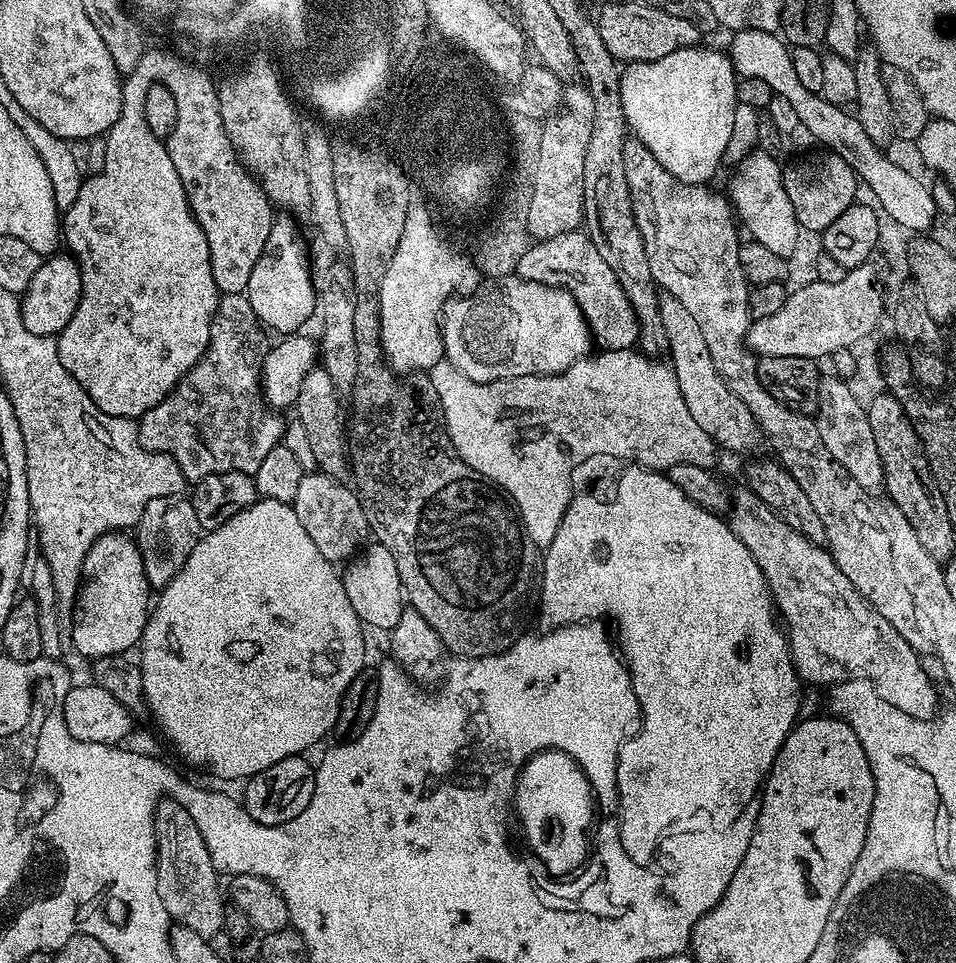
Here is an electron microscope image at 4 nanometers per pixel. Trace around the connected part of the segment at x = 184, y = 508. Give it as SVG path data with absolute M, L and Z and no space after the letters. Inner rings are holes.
M184 494L154 498L154 502L150 502L142 510L140 523L135 525L134 532L138 537L146 578L156 590L167 586L182 570L182 566L190 558L190 550L194 550L202 535L198 514L194 514L192 501Z

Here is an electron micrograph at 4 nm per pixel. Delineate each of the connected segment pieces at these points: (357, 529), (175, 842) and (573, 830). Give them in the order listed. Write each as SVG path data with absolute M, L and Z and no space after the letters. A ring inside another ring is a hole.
M319 470L305 473L292 503L298 520L305 527L306 534L313 539L314 546L327 561L335 564L349 561L363 547L370 534L359 495L349 485L346 487L342 483L337 477Z
M165 798L156 805L154 823L156 826L156 889L162 898L162 906L166 906L169 917L179 927L194 930L194 934L205 938L216 934L224 927L226 900L222 895L221 877L214 866L210 850L198 830L196 819L176 800Z
M548 749L532 756L524 764L516 780L514 808L524 830L522 833L524 839L530 842L530 845L536 845L541 865L549 875L556 878L567 877L575 873L587 861L592 831L596 822L596 817L594 818L596 797L584 771L576 760L570 758L565 752Z

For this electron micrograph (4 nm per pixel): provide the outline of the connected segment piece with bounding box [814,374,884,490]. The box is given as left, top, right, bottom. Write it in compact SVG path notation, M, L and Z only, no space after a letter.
M828 374L820 382L820 407L814 413L816 429L822 442L836 461L844 467L852 480L865 490L879 489L884 482L882 458L874 443L874 430L870 430L867 407L852 393L853 385L835 374Z

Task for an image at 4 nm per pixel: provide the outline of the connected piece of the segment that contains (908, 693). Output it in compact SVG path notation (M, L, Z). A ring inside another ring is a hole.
M747 486L735 489L730 523L742 546L754 554L754 562L758 562L762 570L768 584L768 595L772 597L779 619L786 629L786 643L788 651L792 653L792 665L796 667L796 674L805 685L831 686L841 684L843 680L869 680L874 690L878 690L878 694L886 698L890 706L898 706L902 714L910 714L919 720L931 720L937 715L936 688L927 670L920 665L920 653L910 646L910 642L906 642L906 638L902 638L902 634L898 634L898 630L894 630L894 626L854 587L850 578L842 574L827 547L816 544L794 530Z

